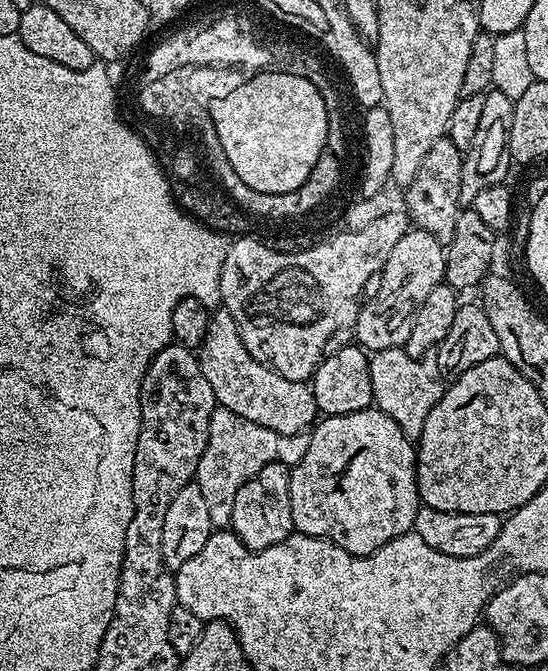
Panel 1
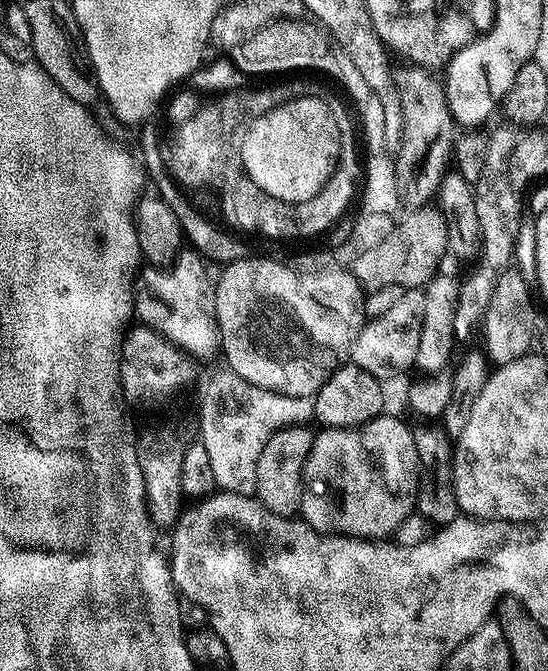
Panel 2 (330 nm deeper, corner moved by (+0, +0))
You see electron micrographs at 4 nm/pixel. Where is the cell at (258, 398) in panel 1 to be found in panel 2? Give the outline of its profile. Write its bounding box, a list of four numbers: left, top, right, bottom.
[134,251,221,360]

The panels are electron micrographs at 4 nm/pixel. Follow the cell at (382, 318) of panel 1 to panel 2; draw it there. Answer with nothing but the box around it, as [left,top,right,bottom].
[351,288,424,382]

